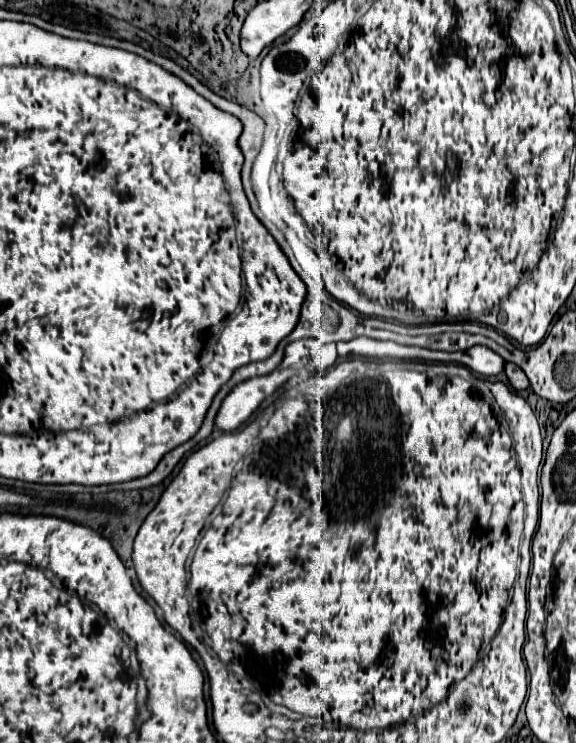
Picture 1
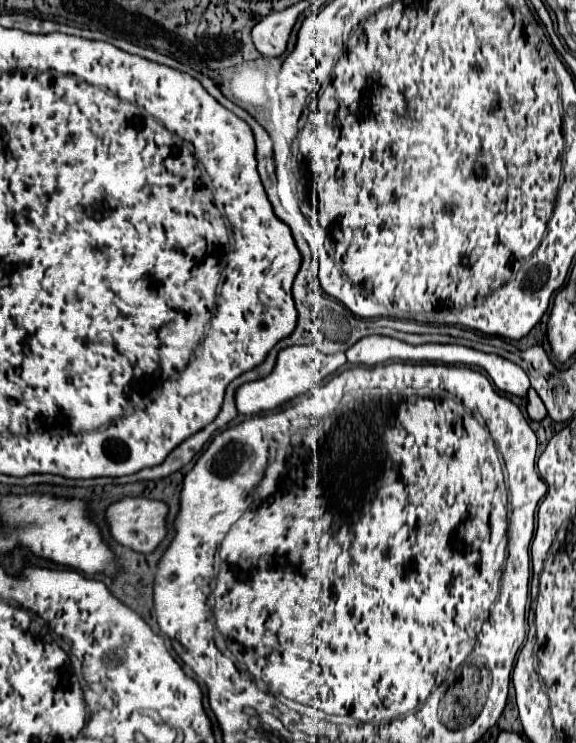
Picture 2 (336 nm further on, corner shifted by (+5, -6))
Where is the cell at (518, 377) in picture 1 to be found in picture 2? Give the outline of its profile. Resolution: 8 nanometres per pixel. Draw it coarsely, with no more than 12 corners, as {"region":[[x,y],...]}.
{"region":[[533,388],[527,392],[527,414],[543,420],[547,414]]}

